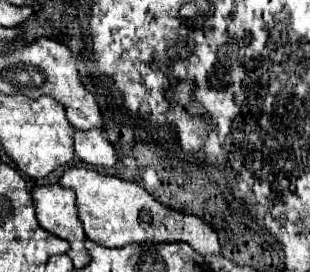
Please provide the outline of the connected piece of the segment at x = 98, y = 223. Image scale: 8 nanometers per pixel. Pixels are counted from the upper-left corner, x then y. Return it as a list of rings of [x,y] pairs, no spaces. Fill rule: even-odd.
[[[70,168],[60,178],[60,186],[72,188],[78,198],[78,216],[84,224],[88,240],[108,246],[122,248],[138,242],[186,242],[200,256],[220,254],[220,242],[216,230],[194,214],[172,210],[154,200],[142,186],[120,180],[116,176],[100,174],[90,168]]]

